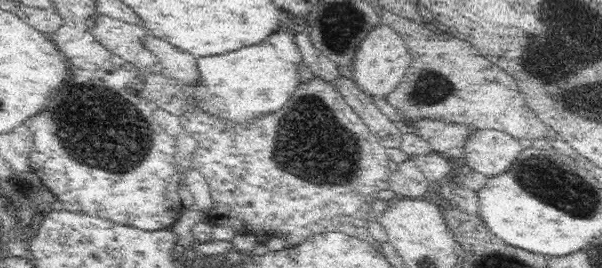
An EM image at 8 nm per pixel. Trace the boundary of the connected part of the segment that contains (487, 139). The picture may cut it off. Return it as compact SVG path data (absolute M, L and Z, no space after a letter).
M484 129L479 131L473 130L460 164L465 164L473 174L483 176L485 180L497 178L497 176L506 174L506 172L514 166L518 166L517 158L519 158L525 145L522 141L511 138L503 132Z

